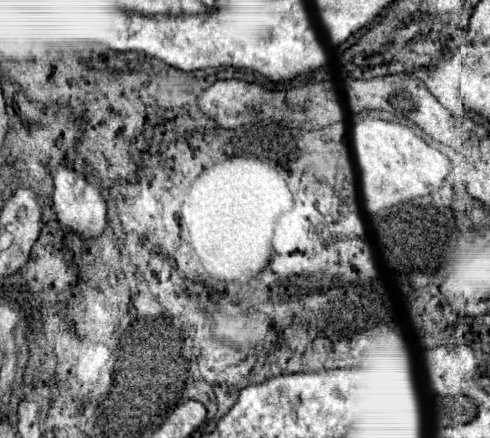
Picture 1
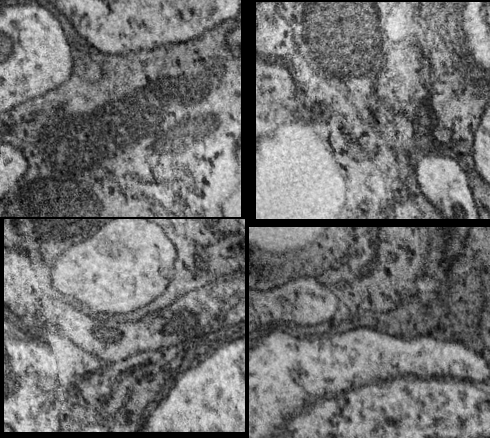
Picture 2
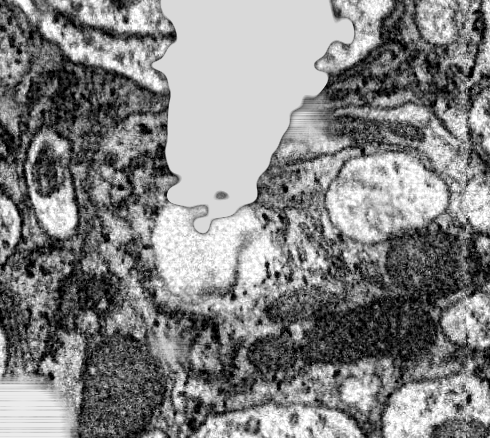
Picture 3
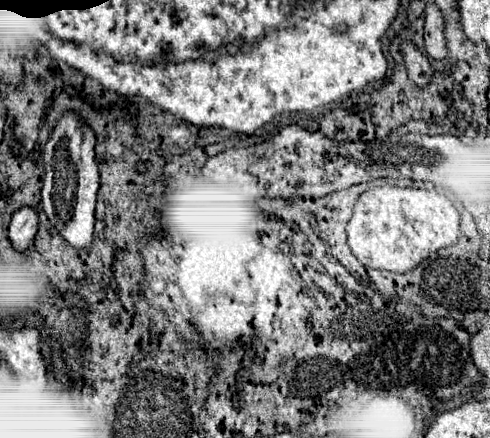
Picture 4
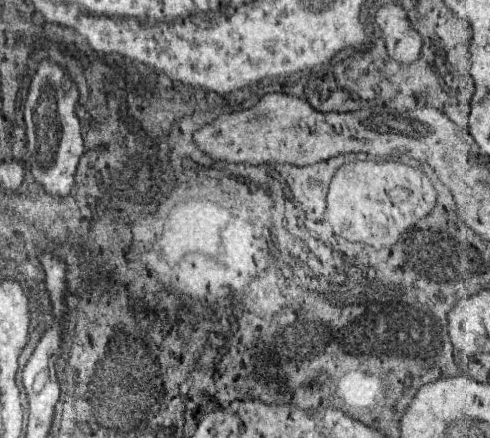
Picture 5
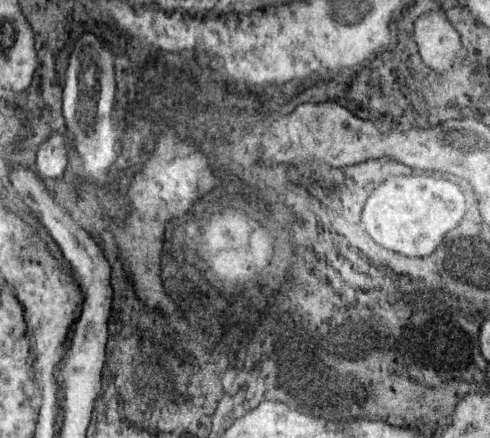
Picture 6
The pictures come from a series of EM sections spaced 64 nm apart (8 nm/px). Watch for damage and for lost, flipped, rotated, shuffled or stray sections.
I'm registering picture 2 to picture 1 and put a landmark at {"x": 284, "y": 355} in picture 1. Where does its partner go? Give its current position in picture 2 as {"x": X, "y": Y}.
{"x": 204, "y": 54}

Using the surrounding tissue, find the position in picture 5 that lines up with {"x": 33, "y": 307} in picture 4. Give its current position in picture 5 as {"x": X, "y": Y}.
{"x": 11, "y": 268}

